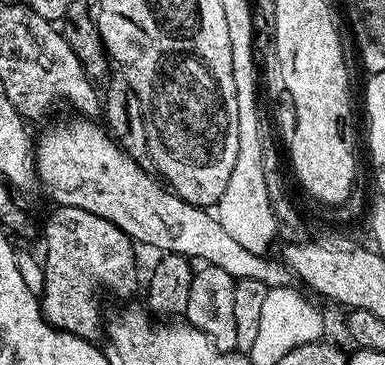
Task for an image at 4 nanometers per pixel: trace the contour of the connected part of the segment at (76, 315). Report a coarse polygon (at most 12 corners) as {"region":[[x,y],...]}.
{"region":[[78,207],[45,219],[41,314],[96,340],[100,291],[129,301],[137,251]]}

